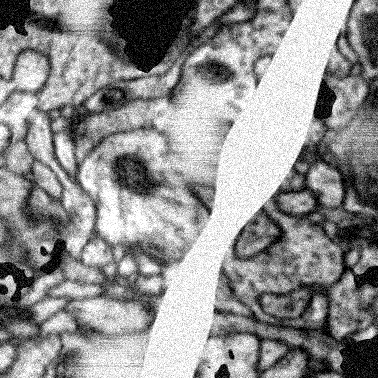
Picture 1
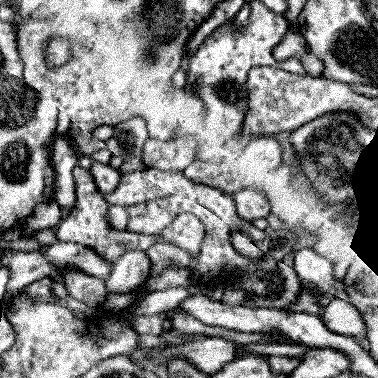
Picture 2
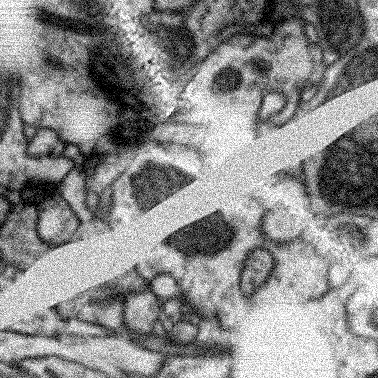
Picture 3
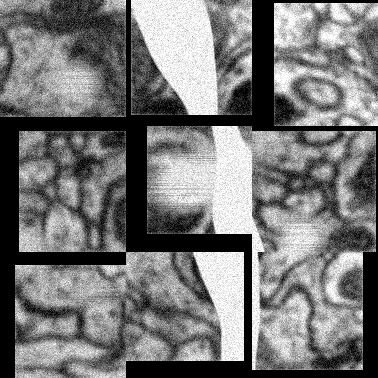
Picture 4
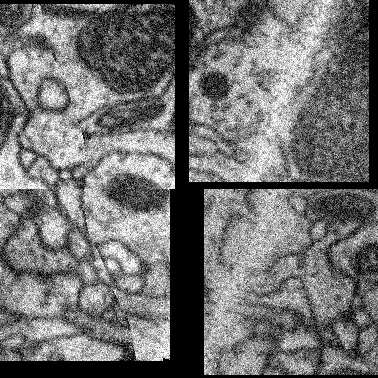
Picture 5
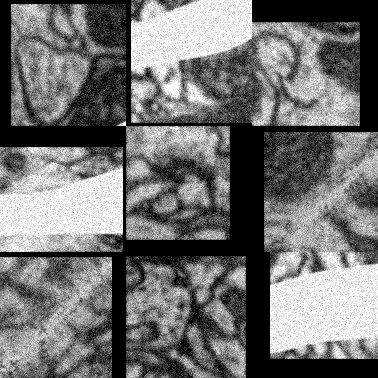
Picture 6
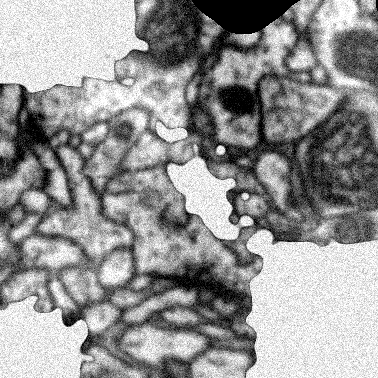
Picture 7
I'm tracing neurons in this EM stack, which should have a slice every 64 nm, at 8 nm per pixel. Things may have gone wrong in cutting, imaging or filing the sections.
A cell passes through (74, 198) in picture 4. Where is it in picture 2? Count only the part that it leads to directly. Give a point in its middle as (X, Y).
(107, 179)

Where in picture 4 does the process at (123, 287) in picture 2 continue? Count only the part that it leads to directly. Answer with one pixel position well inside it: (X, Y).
(103, 318)

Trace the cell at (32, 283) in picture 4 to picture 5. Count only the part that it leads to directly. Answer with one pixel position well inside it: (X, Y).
(23, 251)

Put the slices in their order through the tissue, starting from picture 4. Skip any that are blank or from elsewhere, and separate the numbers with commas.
4, 3, 5, 1, 6, 7, 2

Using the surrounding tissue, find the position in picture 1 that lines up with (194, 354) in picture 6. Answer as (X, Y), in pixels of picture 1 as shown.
(337, 318)

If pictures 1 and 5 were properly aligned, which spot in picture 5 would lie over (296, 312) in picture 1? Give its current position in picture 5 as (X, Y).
(270, 289)

